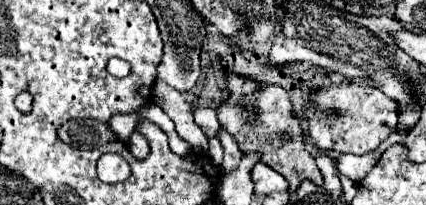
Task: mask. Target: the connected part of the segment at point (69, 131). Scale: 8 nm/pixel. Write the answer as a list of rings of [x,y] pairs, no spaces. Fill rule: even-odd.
[[[70,119],[58,129],[58,137],[76,149],[94,149],[118,141],[118,135],[110,125],[96,119]]]

